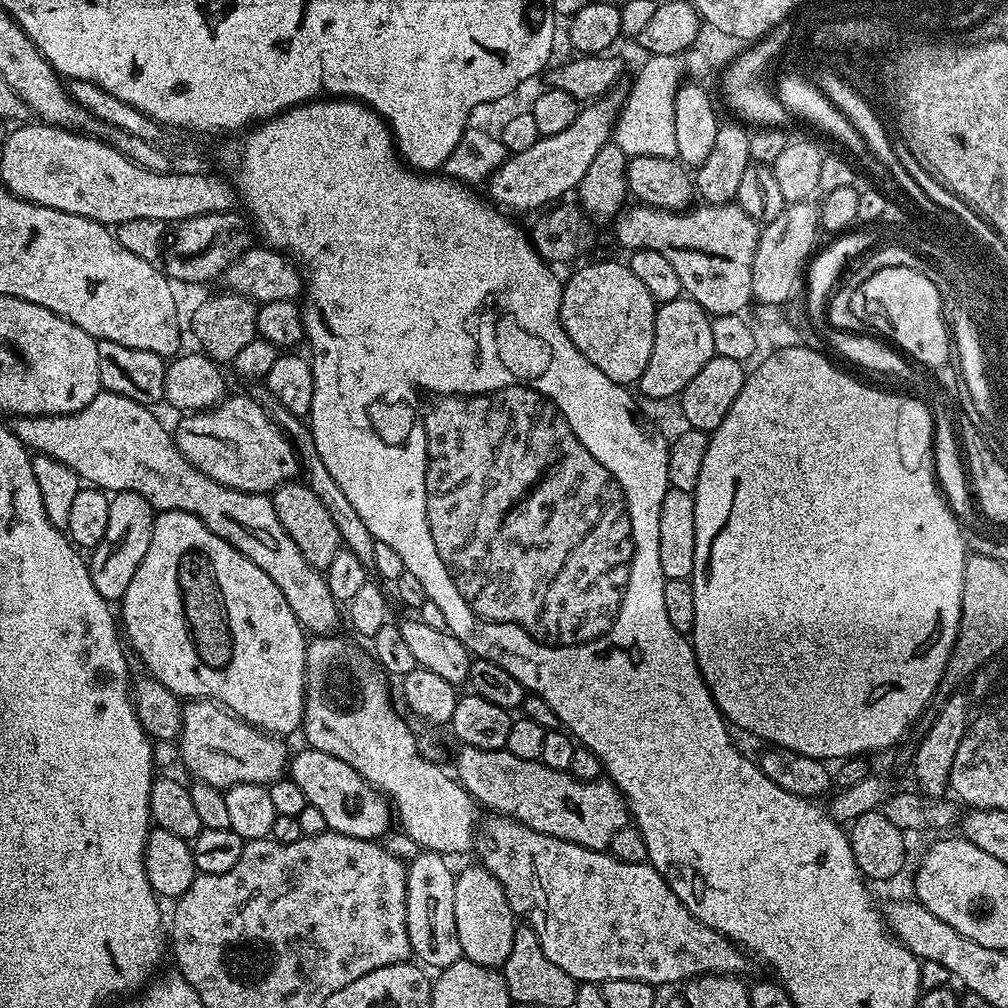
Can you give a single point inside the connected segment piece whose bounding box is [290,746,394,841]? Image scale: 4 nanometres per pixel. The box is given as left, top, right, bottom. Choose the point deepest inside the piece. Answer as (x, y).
(351, 806)

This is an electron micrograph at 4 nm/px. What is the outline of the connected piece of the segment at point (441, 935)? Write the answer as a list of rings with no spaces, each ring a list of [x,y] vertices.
[[[420,850],[415,854],[417,856],[413,860],[407,861],[406,930],[410,938],[412,956],[421,965],[439,970],[458,962],[464,955],[462,942],[458,942],[458,922],[454,918],[456,872],[439,852]]]

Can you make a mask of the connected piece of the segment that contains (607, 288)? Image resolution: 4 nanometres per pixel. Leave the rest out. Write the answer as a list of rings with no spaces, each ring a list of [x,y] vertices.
[[[600,260],[597,264],[588,264],[580,268],[569,280],[562,284],[564,293],[560,299],[560,324],[564,327],[564,333],[578,346],[578,350],[606,378],[610,378],[615,384],[625,386],[635,385],[642,378],[642,370],[646,370],[646,362],[650,362],[650,350],[654,350],[654,318],[658,302],[646,290],[646,286],[630,270],[627,263],[616,260]]]

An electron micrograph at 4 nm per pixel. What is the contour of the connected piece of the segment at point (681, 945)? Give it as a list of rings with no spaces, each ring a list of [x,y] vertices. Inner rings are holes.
[[[488,814],[478,828],[479,863],[498,878],[513,913],[525,916],[542,946],[542,954],[566,970],[570,978],[586,984],[605,984],[614,978],[634,978],[653,986],[693,980],[695,976],[743,973],[745,953],[721,932],[706,926],[670,890],[651,864],[615,860],[607,851],[578,846],[519,824],[508,816]]]

